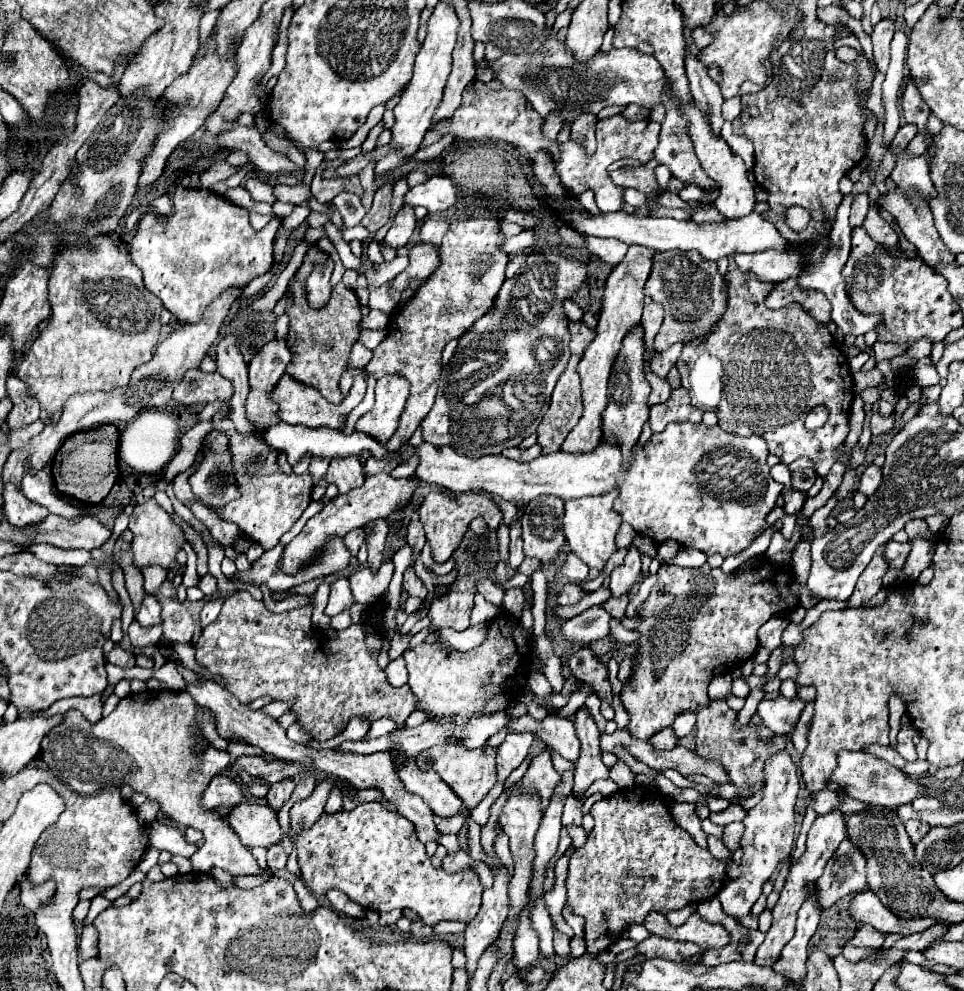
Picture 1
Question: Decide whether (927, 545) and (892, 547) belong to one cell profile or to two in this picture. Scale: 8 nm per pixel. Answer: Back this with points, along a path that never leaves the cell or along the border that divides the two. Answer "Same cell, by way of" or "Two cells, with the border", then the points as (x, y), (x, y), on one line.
Two cells, with the border (902, 568), (905, 565), (905, 562), (907, 561), (907, 556), (909, 556), (909, 552), (912, 548), (910, 541)

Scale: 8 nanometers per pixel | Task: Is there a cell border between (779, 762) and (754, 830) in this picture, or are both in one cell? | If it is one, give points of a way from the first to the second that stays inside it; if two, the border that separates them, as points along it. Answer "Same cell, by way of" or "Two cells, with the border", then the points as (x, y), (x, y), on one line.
Same cell, by way of (757, 821)

